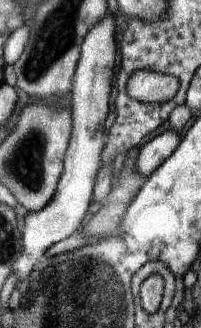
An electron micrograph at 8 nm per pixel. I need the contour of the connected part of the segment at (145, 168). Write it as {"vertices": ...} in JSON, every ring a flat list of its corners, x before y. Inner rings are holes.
{"vertices":[[171,129,145,143,139,150,135,161,135,172,143,178,149,178,179,146,179,134]]}

